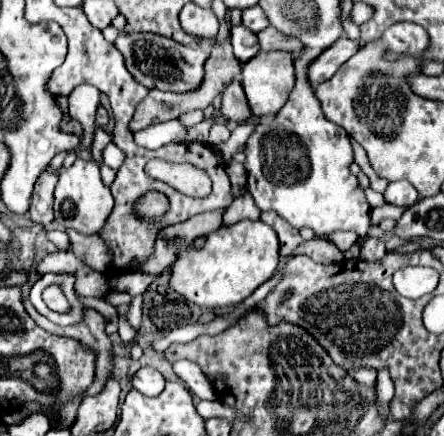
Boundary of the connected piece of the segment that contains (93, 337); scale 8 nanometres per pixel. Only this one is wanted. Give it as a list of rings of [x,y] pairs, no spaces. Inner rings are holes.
[[[82,298],[82,302],[94,310],[86,312],[86,322],[82,322],[78,326],[70,326],[68,336],[86,344],[96,354],[94,382],[84,392],[88,396],[94,396],[104,388],[106,376],[112,376],[112,344],[104,332],[104,324],[118,322],[118,312],[110,304],[108,306],[94,304],[94,298]]]

